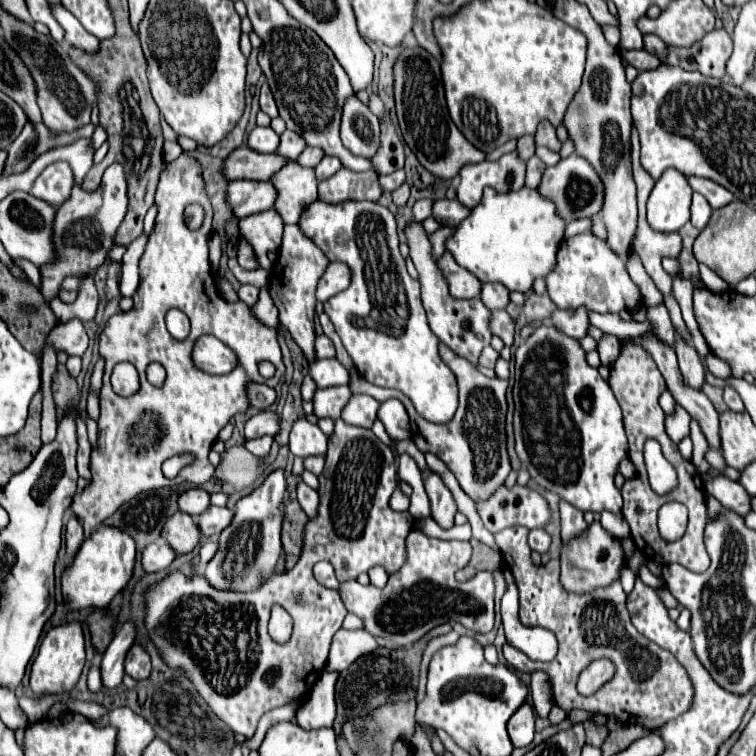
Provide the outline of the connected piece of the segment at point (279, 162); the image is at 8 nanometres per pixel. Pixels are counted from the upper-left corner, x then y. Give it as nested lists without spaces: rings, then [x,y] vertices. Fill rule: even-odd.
[[[240,146],[228,154],[222,166],[226,180],[270,180],[270,176],[284,166],[286,158],[278,154],[260,154]]]

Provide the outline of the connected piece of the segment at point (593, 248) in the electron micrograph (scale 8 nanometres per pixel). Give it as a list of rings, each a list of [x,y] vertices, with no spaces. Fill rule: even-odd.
[[[582,232],[560,244],[556,266],[546,276],[546,290],[550,300],[558,308],[566,310],[588,306],[588,310],[594,312],[618,314],[620,310],[634,312],[642,304],[640,290],[628,276],[624,260],[620,260],[620,256],[608,246],[606,240],[594,236],[592,232]]]

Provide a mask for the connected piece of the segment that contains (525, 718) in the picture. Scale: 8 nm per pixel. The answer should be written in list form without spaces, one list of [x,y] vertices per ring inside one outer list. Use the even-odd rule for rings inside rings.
[[[528,704],[520,706],[520,710],[516,710],[516,714],[512,714],[512,718],[508,720],[508,734],[510,734],[514,748],[522,748],[522,746],[528,746],[532,742],[534,718],[536,718],[534,710]]]

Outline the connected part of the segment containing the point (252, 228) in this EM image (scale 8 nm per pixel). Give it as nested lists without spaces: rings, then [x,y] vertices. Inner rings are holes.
[[[274,210],[258,212],[238,220],[238,234],[244,238],[256,254],[257,261],[262,269],[270,272],[274,263],[268,258],[270,250],[278,250],[282,242],[282,228],[284,222]]]

